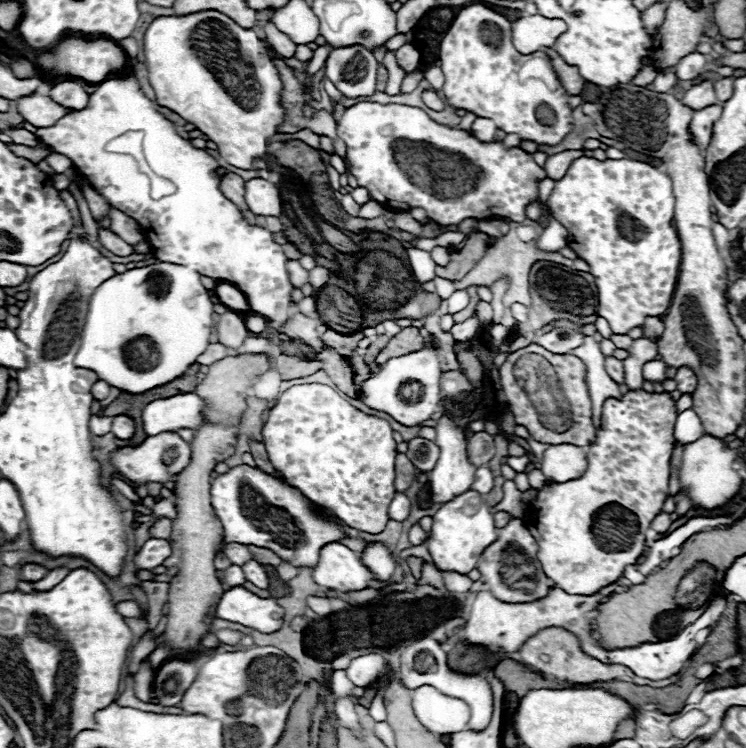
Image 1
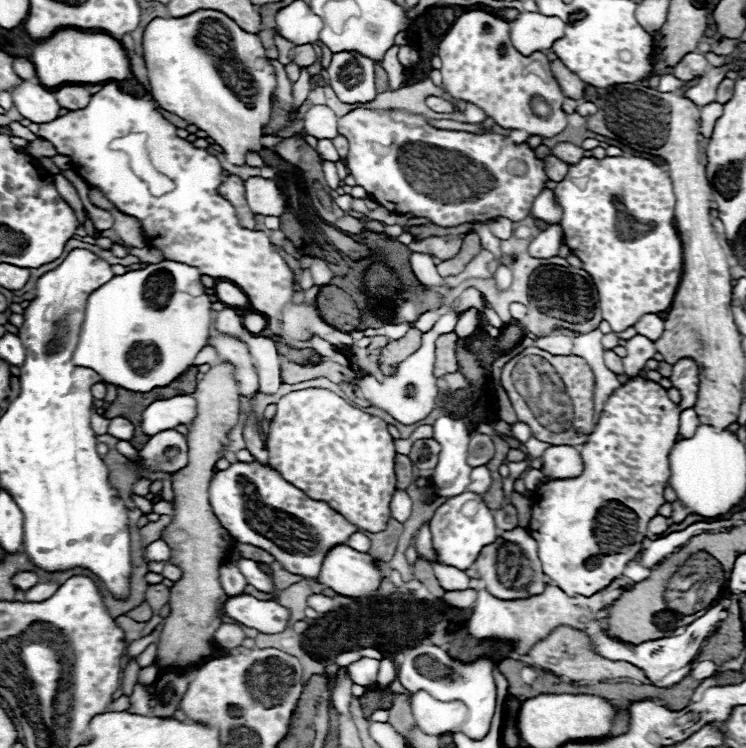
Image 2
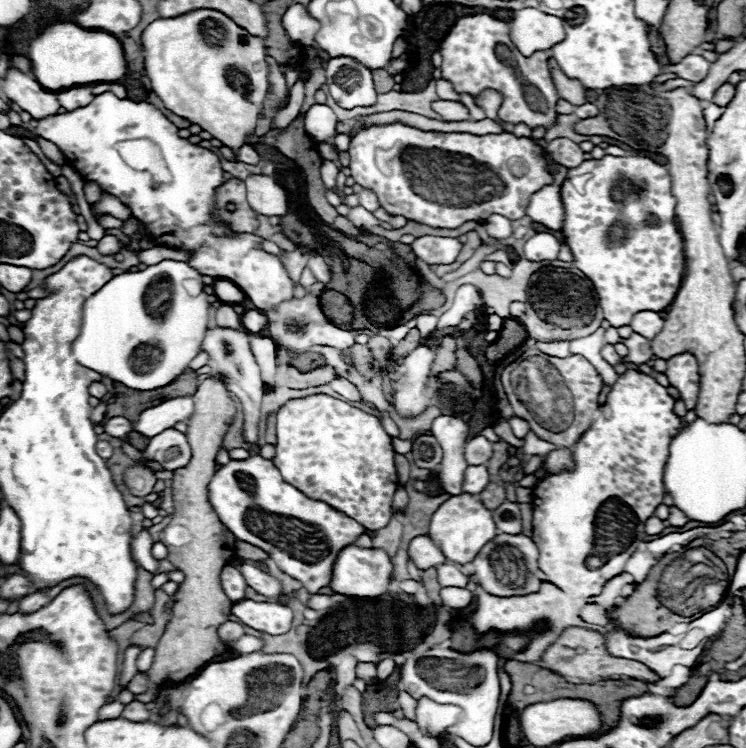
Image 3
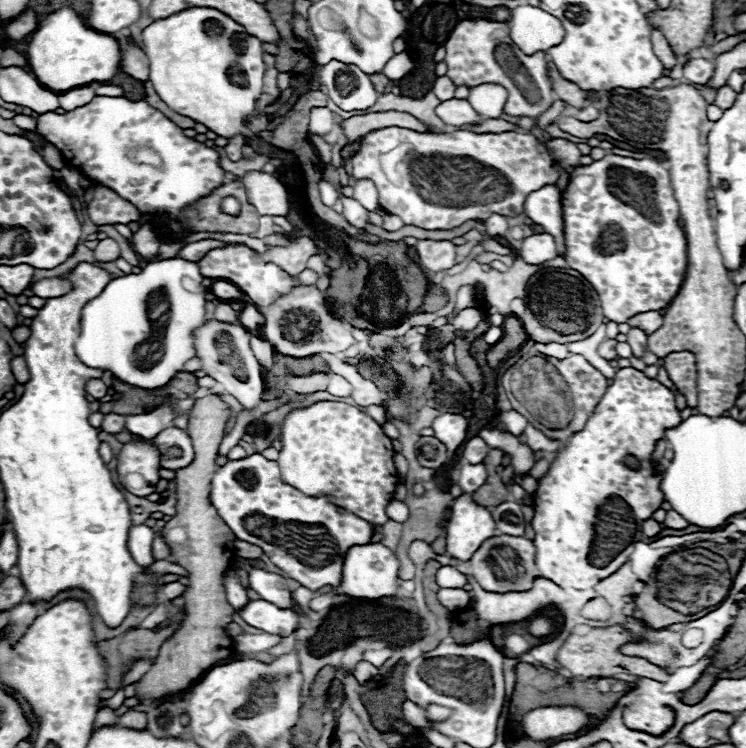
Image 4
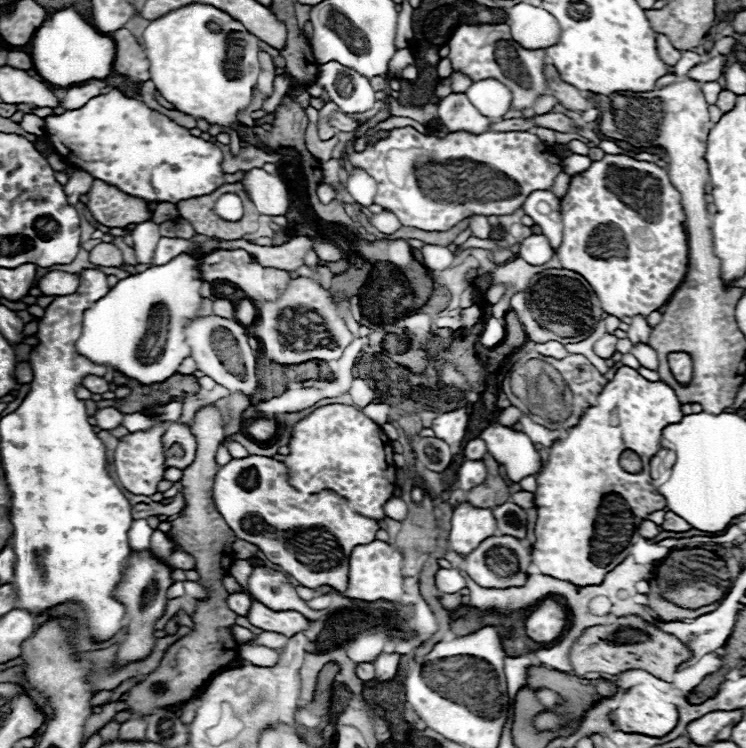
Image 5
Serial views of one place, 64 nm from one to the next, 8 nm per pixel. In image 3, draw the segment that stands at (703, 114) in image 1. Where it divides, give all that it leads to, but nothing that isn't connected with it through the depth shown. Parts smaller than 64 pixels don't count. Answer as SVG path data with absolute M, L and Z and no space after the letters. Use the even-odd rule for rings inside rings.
M708 102L708 104L706 104L706 108L704 108L704 120L706 120L708 128L712 128L712 126L714 126L714 122L716 122L722 114L724 114L724 108L722 108L722 106L716 106L716 104Z

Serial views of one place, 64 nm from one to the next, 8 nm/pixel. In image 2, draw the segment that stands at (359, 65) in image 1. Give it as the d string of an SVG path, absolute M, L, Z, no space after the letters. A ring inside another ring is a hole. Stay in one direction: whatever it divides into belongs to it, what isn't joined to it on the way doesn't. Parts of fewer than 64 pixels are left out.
M338 52L326 68L330 88L344 104L366 104L376 98L374 62L356 52Z

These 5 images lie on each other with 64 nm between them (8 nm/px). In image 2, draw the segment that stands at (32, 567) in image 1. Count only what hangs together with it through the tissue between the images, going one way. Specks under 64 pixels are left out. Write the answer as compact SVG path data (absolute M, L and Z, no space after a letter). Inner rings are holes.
M18 572L18 574L12 578L12 586L14 586L14 588L20 588L20 590L28 590L28 588L32 588L36 582L38 582L38 574L34 574L34 572Z

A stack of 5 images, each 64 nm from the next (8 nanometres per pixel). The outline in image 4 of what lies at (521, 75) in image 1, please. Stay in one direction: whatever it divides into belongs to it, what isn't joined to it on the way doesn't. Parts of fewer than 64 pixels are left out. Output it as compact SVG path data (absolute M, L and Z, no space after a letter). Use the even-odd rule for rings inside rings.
M462 20L446 40L446 76L454 84L466 84L468 88L496 82L508 90L508 102L504 112L510 116L530 116L538 118L546 112L554 102L552 82L546 72L546 58L544 52L524 54L508 34L508 26L504 22L490 22L490 20Z

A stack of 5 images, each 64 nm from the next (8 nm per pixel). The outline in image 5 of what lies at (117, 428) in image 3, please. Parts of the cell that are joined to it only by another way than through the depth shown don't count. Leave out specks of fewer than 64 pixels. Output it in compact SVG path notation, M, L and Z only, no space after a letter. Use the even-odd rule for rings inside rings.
M98 408L92 416L96 418L98 428L102 428L102 430L112 430L112 428L116 428L116 426L122 424L122 416L124 416L124 414L118 412L116 408Z

